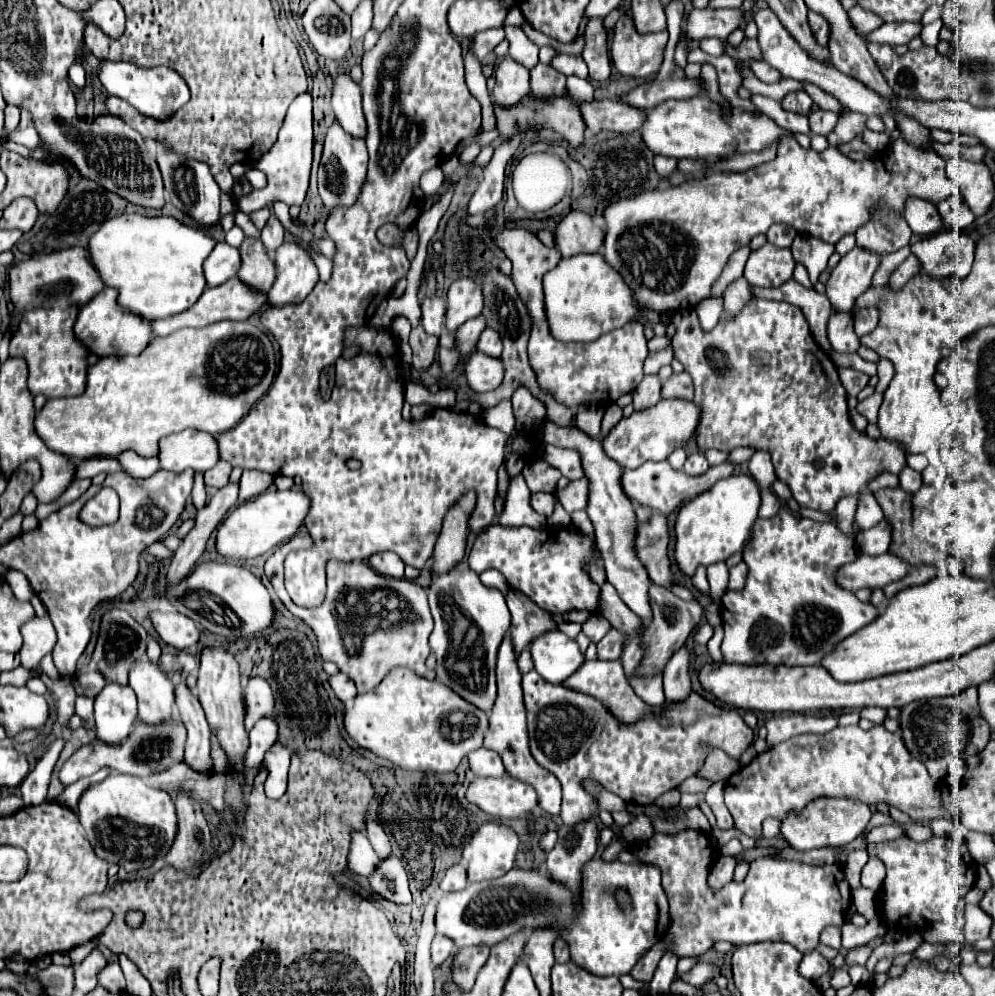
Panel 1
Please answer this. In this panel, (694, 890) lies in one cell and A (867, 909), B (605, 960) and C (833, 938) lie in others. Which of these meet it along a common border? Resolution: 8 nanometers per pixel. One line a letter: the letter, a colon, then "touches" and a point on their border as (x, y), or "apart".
A: touches (850, 897)
B: touches (668, 913)
C: touches (825, 927)

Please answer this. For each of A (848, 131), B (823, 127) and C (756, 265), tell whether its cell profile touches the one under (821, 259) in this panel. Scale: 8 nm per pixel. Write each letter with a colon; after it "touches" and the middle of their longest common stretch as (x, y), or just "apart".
A: apart
B: apart
C: touches (792, 254)

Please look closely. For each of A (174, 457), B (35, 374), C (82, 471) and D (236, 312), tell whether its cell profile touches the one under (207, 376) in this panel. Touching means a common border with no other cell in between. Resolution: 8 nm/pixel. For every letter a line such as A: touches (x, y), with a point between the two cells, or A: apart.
A: touches (184, 430)
B: touches (75, 395)
C: touches (90, 457)
D: touches (207, 325)

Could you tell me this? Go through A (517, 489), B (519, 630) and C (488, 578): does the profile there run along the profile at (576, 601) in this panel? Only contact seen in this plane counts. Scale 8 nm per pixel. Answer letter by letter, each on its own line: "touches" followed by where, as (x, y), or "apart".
A: touches (520, 525)
B: touches (532, 600)
C: touches (500, 573)

